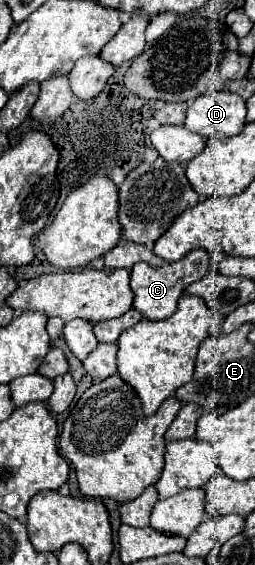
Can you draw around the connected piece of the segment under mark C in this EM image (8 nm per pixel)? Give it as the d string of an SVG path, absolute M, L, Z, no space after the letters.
M194 249L188 255L184 255L180 261L166 263L162 267L148 267L146 263L136 263L130 275L130 289L134 293L132 307L150 321L168 319L176 311L176 303L184 293L184 287L202 279L208 273L208 263L210 263L210 253L206 253L204 249Z

